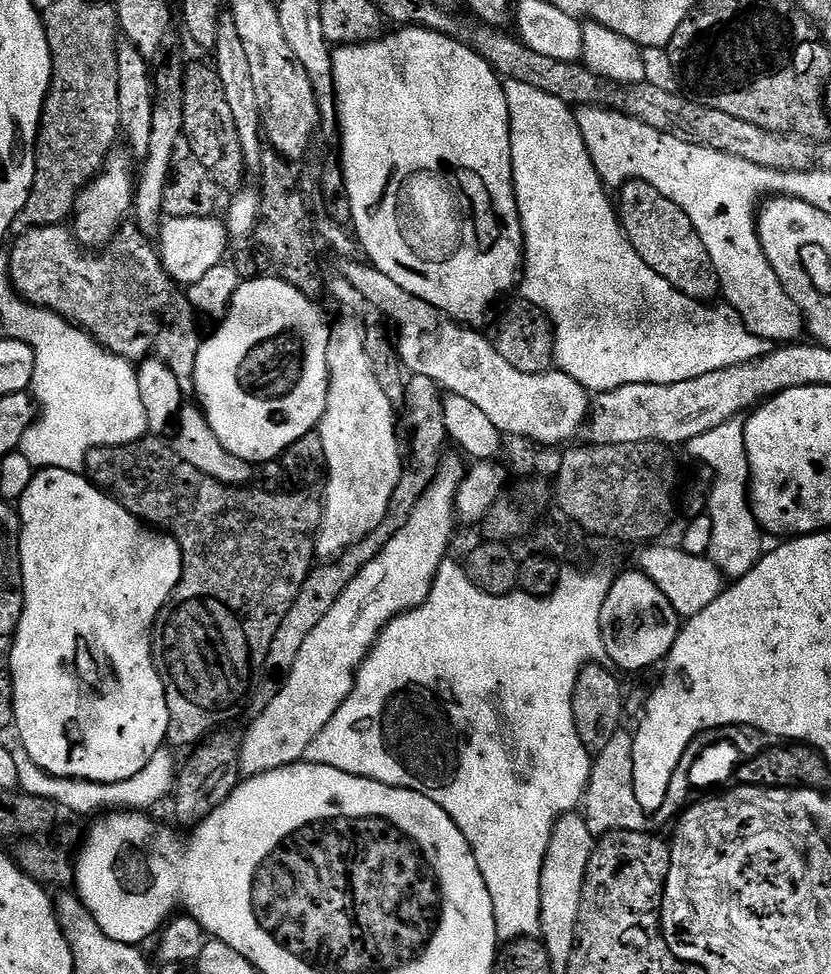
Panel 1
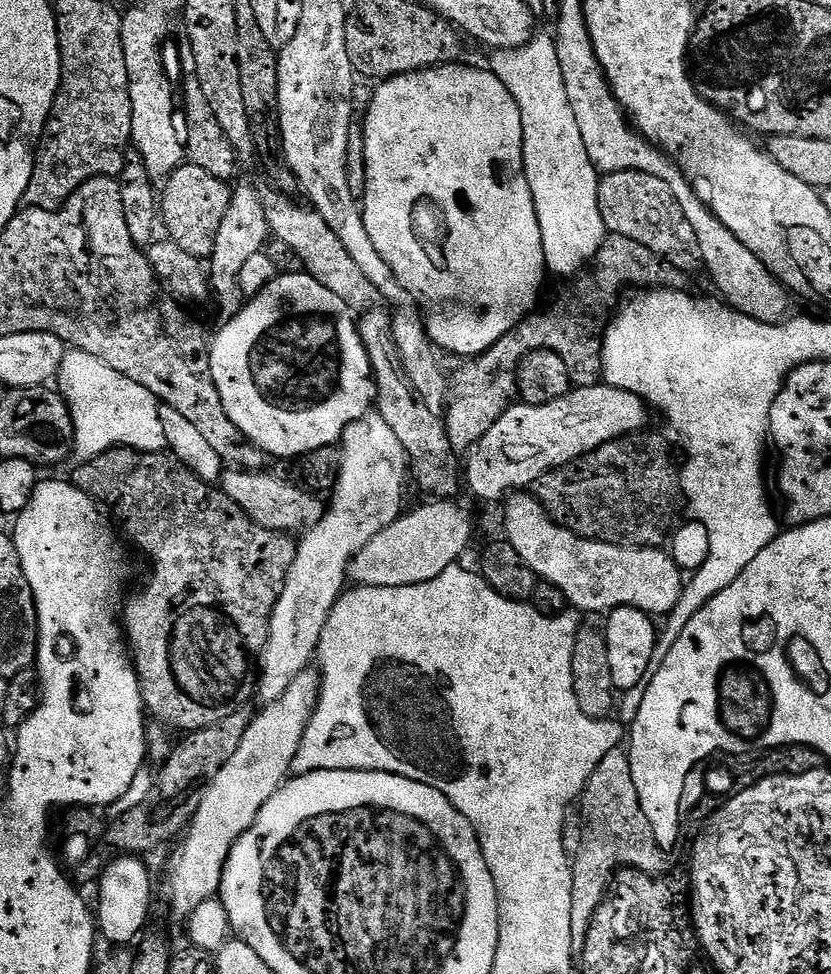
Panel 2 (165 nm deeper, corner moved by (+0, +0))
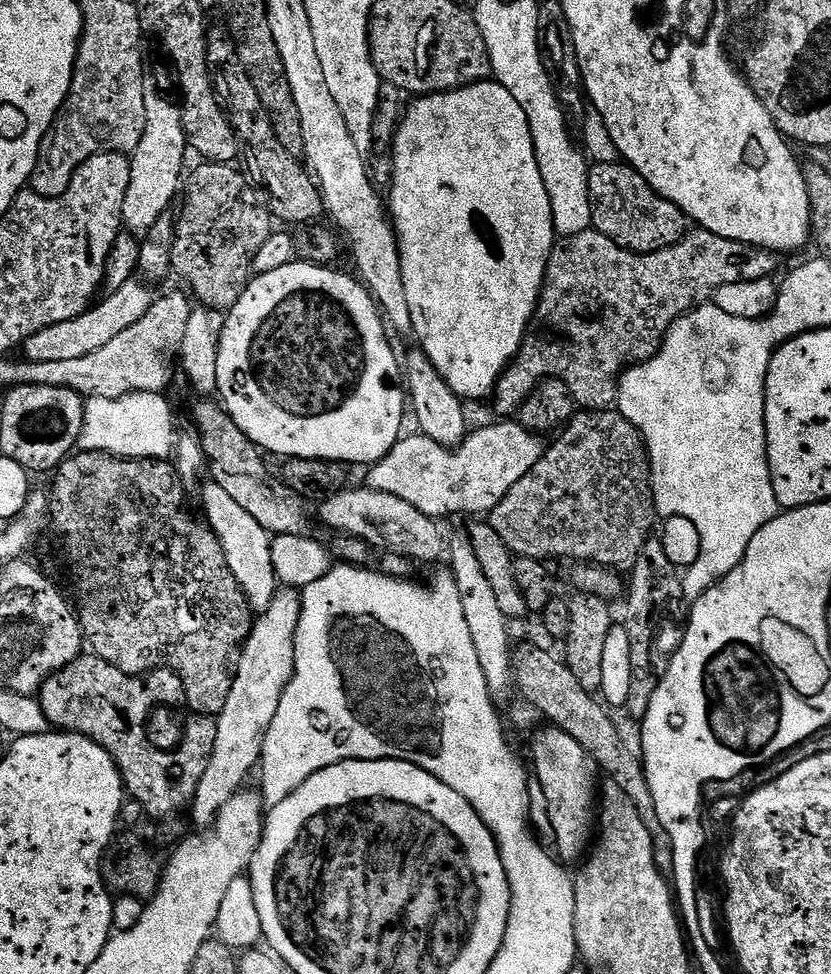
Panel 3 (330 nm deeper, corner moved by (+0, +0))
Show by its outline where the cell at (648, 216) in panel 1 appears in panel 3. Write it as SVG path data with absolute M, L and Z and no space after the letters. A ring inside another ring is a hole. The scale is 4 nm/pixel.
M592 164L588 169L588 197L592 211L592 228L606 234L618 246L629 248L632 252L657 252L674 246L689 231L690 221L680 207L662 198L648 185L646 178L638 174L629 164Z

